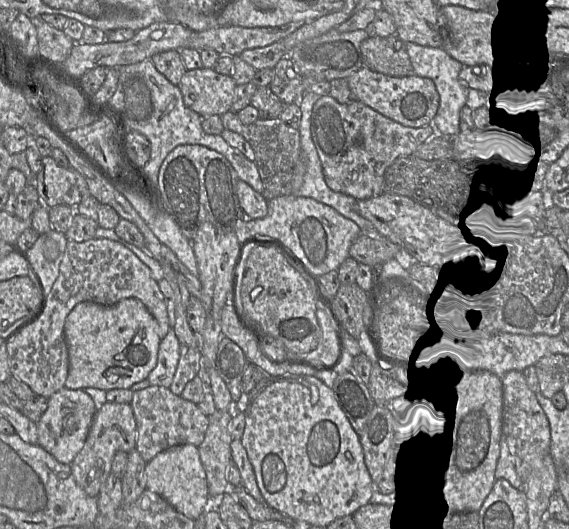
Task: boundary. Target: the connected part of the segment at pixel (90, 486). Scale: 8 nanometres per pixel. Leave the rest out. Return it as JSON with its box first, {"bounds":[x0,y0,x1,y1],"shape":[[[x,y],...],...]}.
{"bounds":[70,403,136,498],"shape":[[[104,403],[94,416],[82,449],[70,464],[76,483],[89,496],[97,498],[102,484],[111,473],[112,461],[118,451],[130,452],[136,448],[136,423],[132,407],[127,403]]]}

